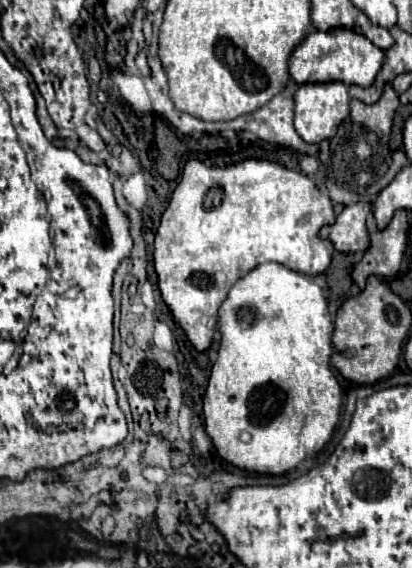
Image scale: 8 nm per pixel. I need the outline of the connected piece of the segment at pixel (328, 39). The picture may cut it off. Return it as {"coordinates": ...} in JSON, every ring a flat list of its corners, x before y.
{"coordinates":[[331,28,327,32,311,30,301,44,295,46,289,58,289,74,297,84,307,82,343,82,343,84,357,84,357,86,371,86,385,52,373,46,363,34,357,34,347,28]]}

